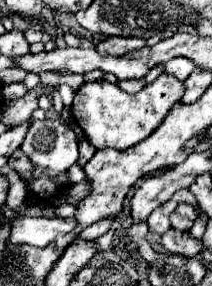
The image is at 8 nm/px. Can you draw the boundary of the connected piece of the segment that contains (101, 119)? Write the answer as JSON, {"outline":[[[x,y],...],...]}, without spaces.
{"outline":[[[165,72],[151,84],[143,86],[137,94],[127,94],[117,84],[111,84],[107,80],[89,82],[75,92],[75,98],[71,104],[71,116],[75,118],[75,122],[85,134],[85,140],[93,148],[127,150],[139,144],[141,140],[145,140],[155,130],[155,126],[163,122],[171,106],[181,100],[183,92],[185,92],[185,86],[177,78]]]}

